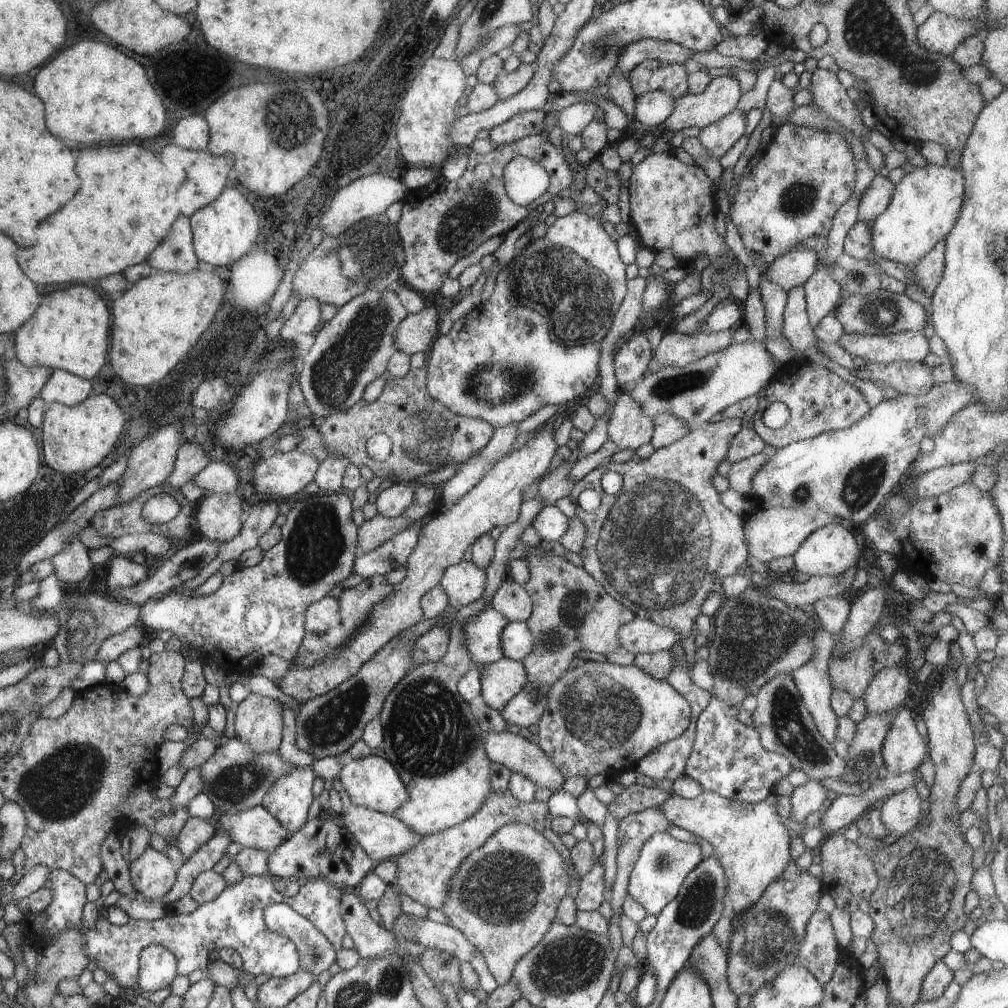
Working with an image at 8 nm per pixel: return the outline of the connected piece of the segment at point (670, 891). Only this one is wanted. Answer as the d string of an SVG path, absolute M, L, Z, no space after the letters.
M664 831L657 832L640 850L640 856L629 876L627 894L640 903L647 914L658 916L662 909L676 898L688 873L702 861L702 851L698 843L683 843Z

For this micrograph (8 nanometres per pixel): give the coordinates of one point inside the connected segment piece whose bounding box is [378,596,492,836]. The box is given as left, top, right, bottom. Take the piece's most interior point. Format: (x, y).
(431, 736)

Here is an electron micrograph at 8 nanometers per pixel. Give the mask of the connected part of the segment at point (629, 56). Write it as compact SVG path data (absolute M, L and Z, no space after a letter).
M640 39L629 44L620 53L617 70L628 74L644 60L664 62L666 65L684 65L693 58L693 50L685 46L652 39Z

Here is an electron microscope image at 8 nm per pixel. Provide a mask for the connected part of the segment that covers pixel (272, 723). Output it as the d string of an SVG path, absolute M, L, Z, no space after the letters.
M250 693L234 707L231 734L248 743L255 755L276 754L283 740L283 706L278 699Z

